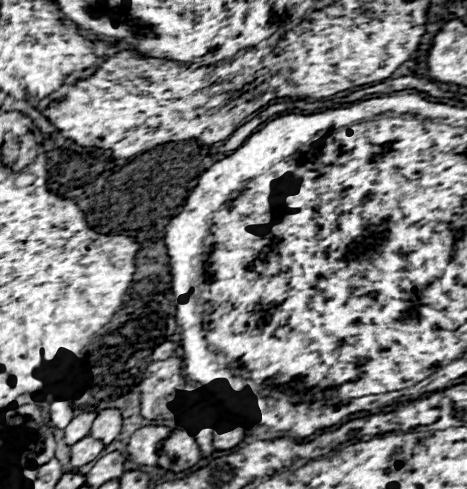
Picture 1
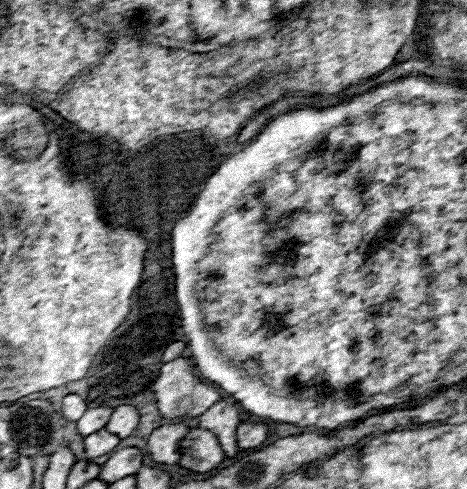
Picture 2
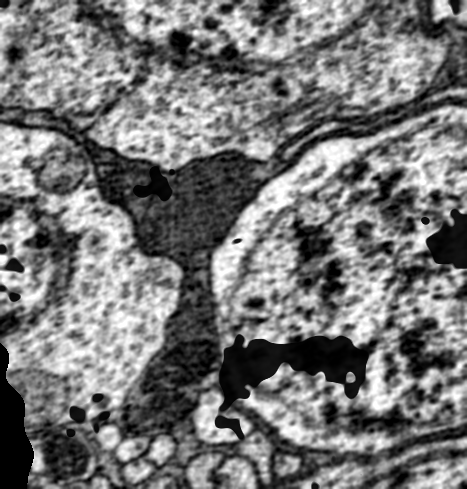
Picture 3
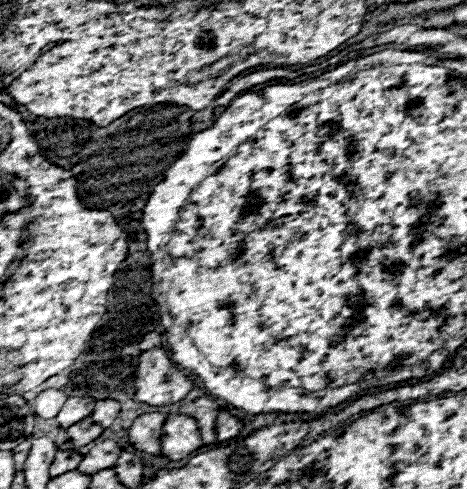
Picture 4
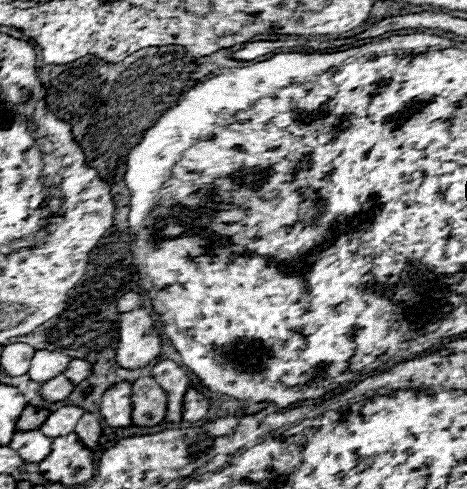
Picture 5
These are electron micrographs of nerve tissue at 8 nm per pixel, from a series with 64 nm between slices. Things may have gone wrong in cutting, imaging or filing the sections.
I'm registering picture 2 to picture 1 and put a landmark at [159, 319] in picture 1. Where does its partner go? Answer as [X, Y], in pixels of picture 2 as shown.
[165, 320]

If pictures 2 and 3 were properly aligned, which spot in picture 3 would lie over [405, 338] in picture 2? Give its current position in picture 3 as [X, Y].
[442, 367]

